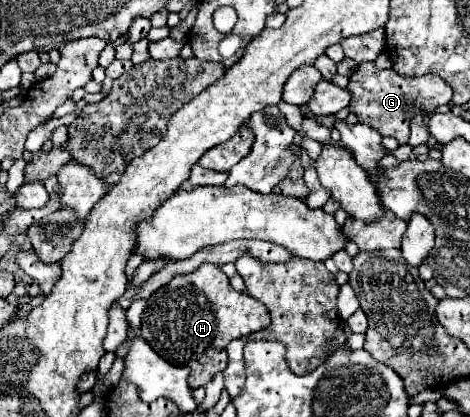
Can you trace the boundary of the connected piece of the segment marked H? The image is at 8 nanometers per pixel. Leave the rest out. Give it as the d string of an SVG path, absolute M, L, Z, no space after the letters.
M201 265L193 273L177 275L171 283L163 285L147 299L147 307L145 307L143 319L141 319L141 337L165 361L179 365L179 367L189 367L191 369L189 387L197 389L197 387L205 385L207 381L211 381L211 377L215 373L225 369L225 365L227 365L227 349L225 347L231 339L245 337L249 333L265 329L267 325L269 325L269 311L259 301L255 301L247 293L235 291L229 283L229 277L217 265Z

